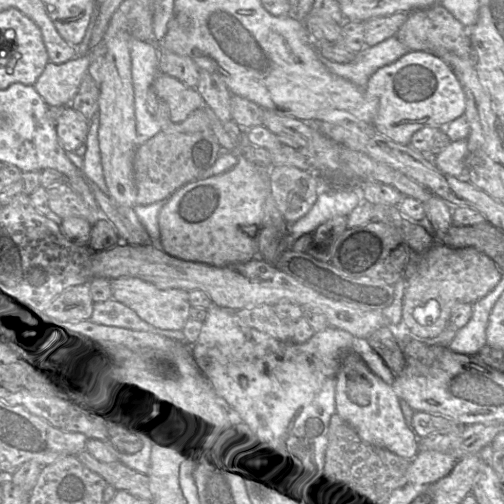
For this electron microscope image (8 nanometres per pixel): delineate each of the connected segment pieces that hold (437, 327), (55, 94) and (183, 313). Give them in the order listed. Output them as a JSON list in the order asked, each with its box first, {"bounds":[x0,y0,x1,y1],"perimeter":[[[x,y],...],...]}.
[{"bounds":[401,242,502,340],"perimeter":[[[435,242],[422,254],[416,271],[407,279],[401,320],[404,332],[419,340],[437,337],[449,325],[455,306],[481,299],[501,276],[502,271],[494,261],[475,248],[454,248]]]},{"bounds":[33,54,90,107],"perimeter":[[[87,54],[63,64],[49,62],[33,87],[49,107],[69,106],[90,64]]]},{"bounds":[110,278,190,333],"perimeter":[[[118,278],[110,280],[112,299],[133,310],[140,319],[151,326],[174,333],[182,330],[190,319],[188,292],[178,289],[160,290],[154,285],[137,278]]]}]

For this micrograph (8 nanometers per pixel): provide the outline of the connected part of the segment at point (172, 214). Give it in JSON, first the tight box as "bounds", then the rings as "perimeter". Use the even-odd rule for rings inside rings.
{"bounds":[157,155,271,267],"perimeter":[[[241,155],[231,170],[189,182],[178,189],[160,210],[157,245],[177,259],[215,267],[246,263],[259,258],[257,237],[248,236],[242,227],[260,228],[263,224],[266,200],[271,194],[269,170],[270,166],[261,168]]]}

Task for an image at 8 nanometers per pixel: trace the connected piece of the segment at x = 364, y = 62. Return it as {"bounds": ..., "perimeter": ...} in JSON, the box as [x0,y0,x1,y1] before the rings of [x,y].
{"bounds":[318,36,412,88],"perimeter":[[[394,36],[374,46],[365,47],[356,53],[355,59],[350,63],[336,63],[319,53],[318,56],[330,72],[363,88],[379,68],[395,62],[410,51],[412,50]]]}

